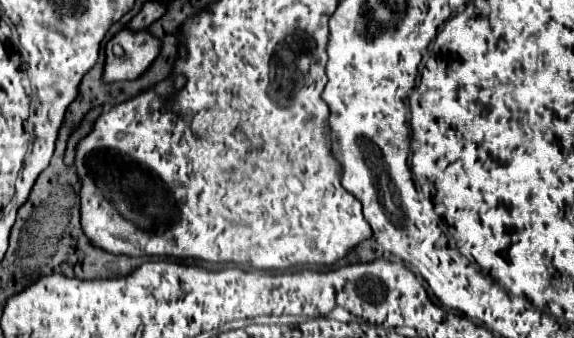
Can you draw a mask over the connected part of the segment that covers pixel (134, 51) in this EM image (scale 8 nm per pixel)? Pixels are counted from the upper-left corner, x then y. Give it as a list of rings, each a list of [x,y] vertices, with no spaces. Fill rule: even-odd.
[[[121,30],[107,42],[107,48],[109,48],[109,56],[103,70],[103,82],[135,80],[151,66],[151,62],[159,54],[159,40],[153,38],[147,30],[143,32]],[[115,44],[123,46],[125,50],[123,58],[113,56],[111,48]]]

